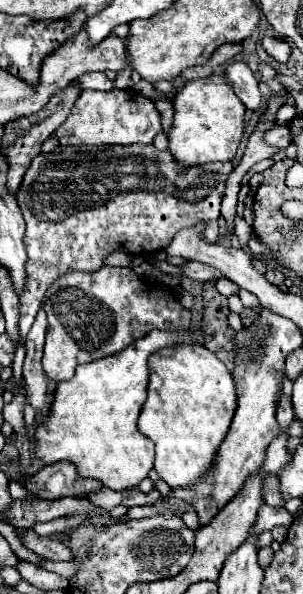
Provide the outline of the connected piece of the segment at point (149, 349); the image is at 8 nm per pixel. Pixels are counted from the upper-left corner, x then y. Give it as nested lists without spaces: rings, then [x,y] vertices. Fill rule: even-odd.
[[[156,329],[156,331],[150,331],[146,337],[138,339],[136,343],[130,343],[116,355],[96,359],[92,363],[76,367],[76,375],[70,381],[58,383],[56,387],[56,397],[54,397],[50,415],[36,431],[36,441],[38,441],[36,455],[46,465],[52,465],[58,461],[70,461],[78,467],[80,475],[98,479],[108,489],[124,491],[126,487],[136,487],[154,469],[154,443],[144,433],[140,433],[136,425],[140,409],[146,401],[146,391],[148,391],[148,357],[160,351],[162,347],[176,347],[182,343],[196,343],[196,341],[198,341],[198,335],[190,329],[184,329],[184,331]]]

